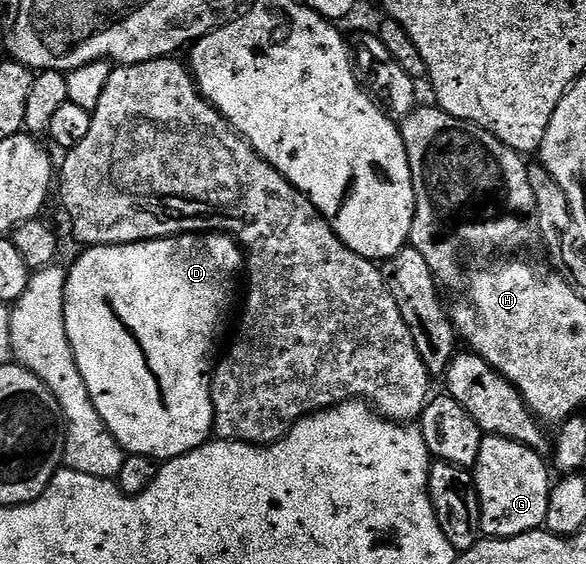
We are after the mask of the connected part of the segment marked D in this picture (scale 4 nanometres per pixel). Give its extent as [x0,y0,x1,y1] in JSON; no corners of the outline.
[64,232,245,460]

